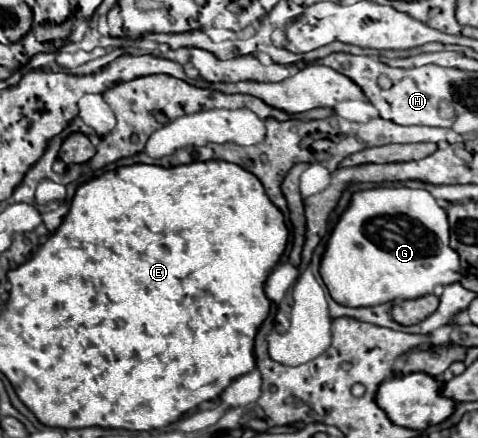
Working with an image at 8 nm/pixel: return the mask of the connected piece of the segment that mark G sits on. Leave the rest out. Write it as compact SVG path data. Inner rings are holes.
M373 187L373 189L363 189L363 191L355 191L349 199L349 205L347 209L339 215L331 235L329 235L329 241L327 241L327 247L325 247L325 253L321 257L321 269L319 269L331 297L337 301L337 303L343 303L347 307L373 307L373 305L381 305L381 303L387 303L387 301L397 301L397 299L417 299L417 297L423 297L423 295L429 295L437 285L451 285L451 283L457 283L461 279L461 267L459 267L459 255L455 255L455 251L451 251L449 247L449 223L447 223L447 213L441 205L437 205L435 197L425 191L425 189L411 189L411 187ZM377 217L407 217L411 223L415 223L417 227L413 227L411 231L389 231L389 229L383 229L383 227L369 227L369 221L377 221Z

